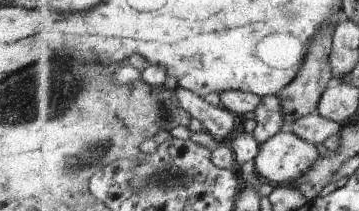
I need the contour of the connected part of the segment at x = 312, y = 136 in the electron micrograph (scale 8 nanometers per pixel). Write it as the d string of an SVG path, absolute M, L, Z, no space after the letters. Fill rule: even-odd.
M318 111L298 118L286 128L292 130L298 137L308 143L318 145L326 141L330 135L341 133L342 124L322 117Z

